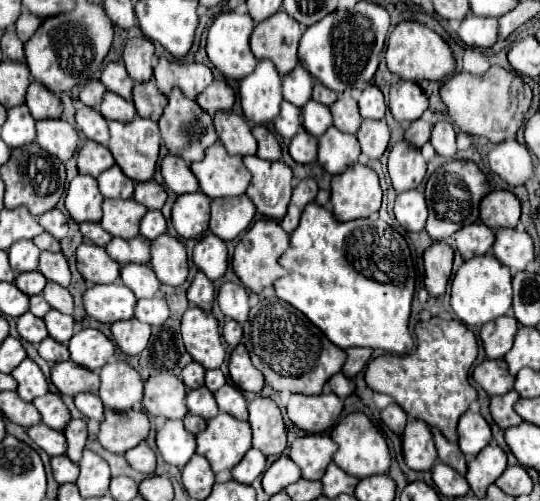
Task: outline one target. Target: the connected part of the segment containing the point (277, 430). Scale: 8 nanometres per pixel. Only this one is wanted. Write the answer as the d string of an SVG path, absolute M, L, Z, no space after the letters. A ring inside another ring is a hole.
M257 396L249 402L249 424L253 428L253 446L265 456L279 456L285 450L285 424L271 398Z

